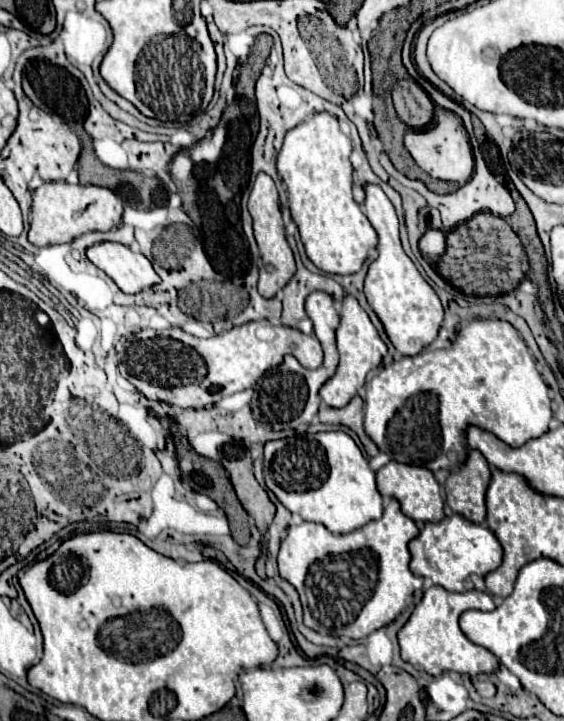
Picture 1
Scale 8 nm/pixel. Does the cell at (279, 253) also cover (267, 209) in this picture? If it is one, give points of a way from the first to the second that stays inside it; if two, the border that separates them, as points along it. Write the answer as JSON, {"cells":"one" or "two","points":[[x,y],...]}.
{"cells":"one","points":[[273,230]]}

